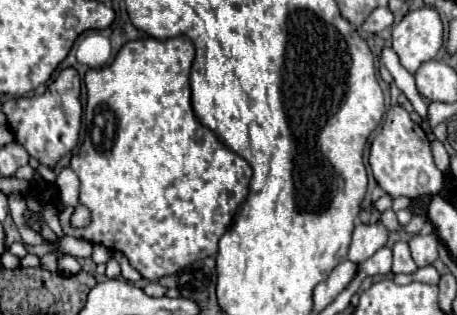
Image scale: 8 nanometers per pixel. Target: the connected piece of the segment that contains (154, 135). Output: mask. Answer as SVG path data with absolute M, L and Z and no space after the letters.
M147 36L147 38L139 38L139 40L131 40L131 42L123 44L121 50L117 52L115 60L111 62L111 66L87 70L87 74L85 74L85 88L87 88L85 138L83 138L79 152L75 152L71 156L71 168L75 170L75 174L81 180L79 202L91 212L91 222L83 228L73 228L71 226L73 206L67 206L65 212L59 214L65 234L75 236L75 238L85 238L93 244L103 244L109 250L121 250L127 256L129 264L135 270L139 270L143 278L147 278L151 282L157 282L161 276L173 274L185 266L189 266L195 260L217 254L217 238L221 238L221 234L225 234L225 230L229 228L229 222L233 220L233 214L237 212L241 202L245 202L245 198L249 194L249 182L253 176L249 162L245 162L239 154L231 152L211 128L207 128L199 122L199 118L193 112L191 88L189 88L189 72L191 72L191 64L193 64L193 54L195 54L195 46L187 36L175 36L175 38L167 38L167 40Z

